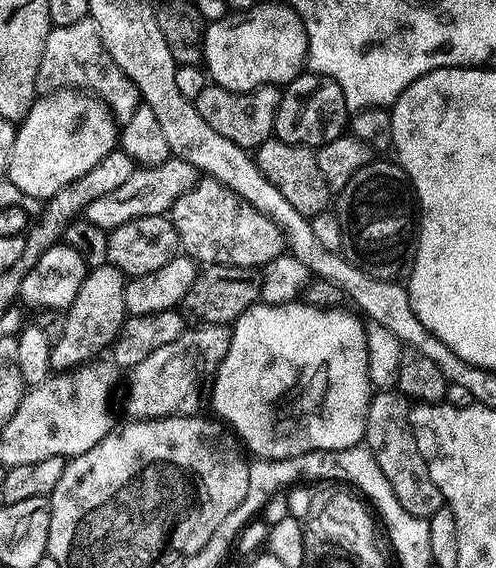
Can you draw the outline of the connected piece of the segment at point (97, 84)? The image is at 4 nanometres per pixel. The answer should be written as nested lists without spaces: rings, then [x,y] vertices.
[[[89,17],[73,25],[52,27],[49,37],[45,37],[45,53],[41,53],[41,69],[37,69],[37,92],[39,95],[48,95],[50,91],[61,91],[65,87],[98,95],[120,124],[129,121],[129,117],[133,117],[141,105],[137,85],[133,85],[117,61],[109,57],[97,25]]]

